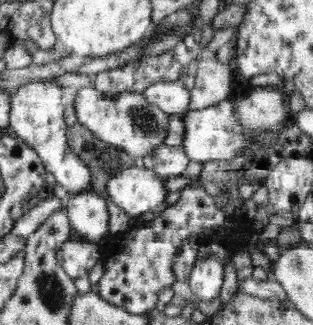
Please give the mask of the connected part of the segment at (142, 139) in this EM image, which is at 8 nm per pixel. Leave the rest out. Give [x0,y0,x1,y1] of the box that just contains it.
[75,86,169,163]

